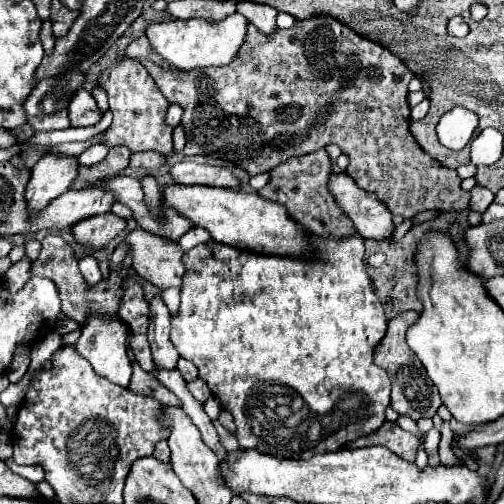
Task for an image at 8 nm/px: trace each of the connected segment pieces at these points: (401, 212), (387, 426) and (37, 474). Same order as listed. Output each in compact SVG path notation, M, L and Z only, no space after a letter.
M313 16L313 18L307 18L307 20L295 20L295 24L287 30L275 30L271 34L263 34L261 30L257 30L253 24L249 24L249 30L247 30L247 42L245 46L241 46L239 54L235 56L235 60L227 66L219 66L219 68L207 68L207 70L177 70L175 66L171 66L167 60L159 58L159 54L151 52L151 46L149 46L149 40L145 36L133 40L129 44L129 48L125 50L125 56L127 58L137 58L143 62L143 66L149 70L149 74L153 76L155 84L159 86L159 90L173 102L173 104L181 104L185 114L183 114L183 126L185 126L185 132L187 132L187 144L185 144L185 154L187 156L193 156L193 154L201 154L201 156L215 156L215 158L221 158L223 162L229 162L229 164L237 164L241 168L245 168L251 176L255 174L261 174L261 172L267 172L267 170L273 170L275 166L279 166L281 162L287 162L289 158L295 158L295 156L305 156L305 154L311 154L315 150L321 150L325 148L327 144L337 144L343 154L349 156L349 166L347 166L347 174L357 182L357 186L361 186L363 190L367 192L373 192L389 210L393 216L403 216L403 218L413 218L415 214L419 212L425 212L425 210L443 210L443 212L451 212L451 210L463 210L469 206L469 192L461 190L461 178L457 176L455 170L451 168L445 168L441 166L439 162L435 162L427 152L421 150L421 146L415 142L413 134L409 132L409 104L407 104L407 86L409 82L413 80L413 72L395 56L391 54L385 46L377 44L377 42L371 42L367 38L361 38L357 32L353 32L349 26L337 22L337 18L331 18L331 16Z
M385 422L375 434L357 438L353 442L353 448L363 448L363 446L387 446L397 456L405 460L415 460L419 440L413 434L399 428L395 422Z
M7 460L7 466L9 466L15 474L31 480L33 484L39 484L39 482L43 480L43 470L41 470L39 466L19 466L19 464L15 464L13 460Z

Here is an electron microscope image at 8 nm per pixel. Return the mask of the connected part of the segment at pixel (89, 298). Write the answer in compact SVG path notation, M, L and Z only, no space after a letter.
M45 236L45 240L41 242L43 248L41 250L63 250L65 258L47 258L47 254L43 252L37 262L33 262L31 266L31 274L33 276L45 276L51 278L59 290L61 296L61 310L65 316L77 320L79 324L85 322L87 312L99 312L99 314L117 314L117 306L119 306L119 298L123 296L123 288L121 288L121 276L117 272L111 272L109 280L101 280L95 288L85 286L83 276L79 274L79 266L75 256L71 254L71 248L67 246L67 242L61 236Z

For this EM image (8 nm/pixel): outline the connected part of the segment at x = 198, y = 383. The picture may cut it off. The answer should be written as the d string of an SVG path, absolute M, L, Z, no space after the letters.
M195 380L193 384L187 384L187 390L193 394L193 398L197 400L197 402L205 402L209 396L211 396L211 392L209 392L209 388L207 388L207 384L203 382L203 380Z

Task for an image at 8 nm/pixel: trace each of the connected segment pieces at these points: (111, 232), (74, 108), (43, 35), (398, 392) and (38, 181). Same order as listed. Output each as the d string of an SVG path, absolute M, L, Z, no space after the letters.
M101 214L101 216L93 216L89 220L77 222L71 228L71 232L73 232L77 244L93 246L95 250L101 250L123 228L125 228L125 220L123 218L117 218L115 214Z
M79 88L75 92L73 100L67 106L67 112L69 112L69 120L71 120L73 128L77 128L77 126L93 126L93 124L97 124L101 120L97 104L95 104L91 92L87 92L85 88Z
M49 20L43 22L41 32L39 32L39 38L41 38L41 44L43 44L45 54L51 54L53 46L55 46L55 36L53 36L53 32L51 32L51 22L49 22Z
M409 310L409 312L401 312L393 320L389 320L389 330L387 330L383 342L375 350L375 364L387 370L391 386L393 386L391 408L397 414L411 416L413 420L433 418L437 414L439 406L441 406L441 398L439 398L439 392L435 390L435 384L427 378L427 372L423 370L423 364L419 362L419 358L415 358L415 352L405 342L405 332L407 332L409 326L415 324L417 318L419 318L419 314Z
M45 154L31 170L31 180L25 190L27 212L37 214L53 198L67 192L77 176L77 166L79 164L75 156Z

